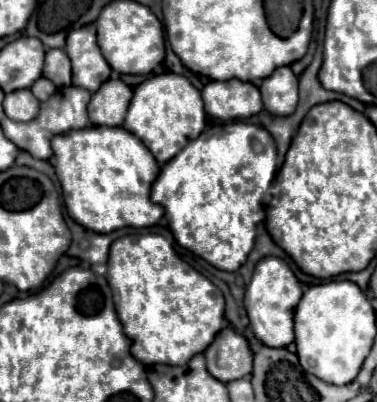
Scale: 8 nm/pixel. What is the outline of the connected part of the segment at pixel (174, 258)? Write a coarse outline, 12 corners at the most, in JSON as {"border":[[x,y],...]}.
{"border":[[160,234],[112,242],[130,352],[182,366],[222,330],[222,292]]}

